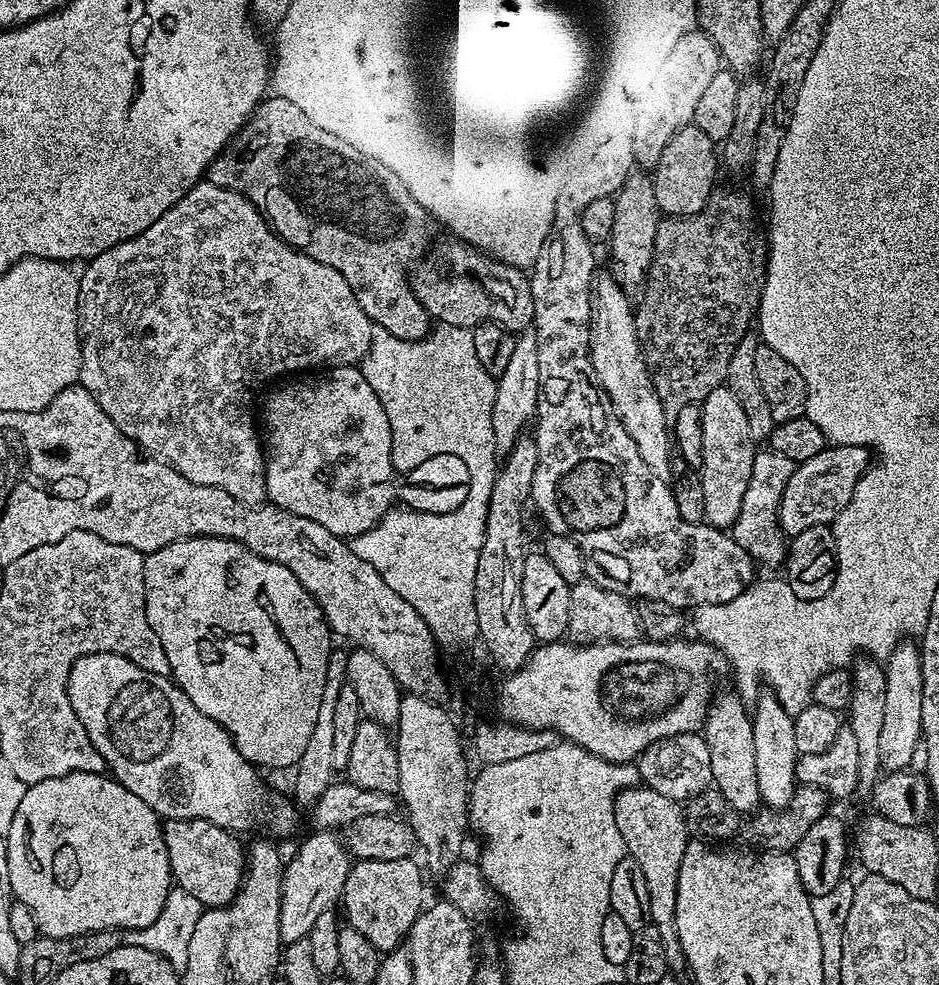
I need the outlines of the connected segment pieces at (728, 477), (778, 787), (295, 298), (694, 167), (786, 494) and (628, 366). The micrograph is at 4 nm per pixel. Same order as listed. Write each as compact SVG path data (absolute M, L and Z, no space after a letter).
M727 386L715 388L700 404L702 414L702 466L698 469L700 492L704 495L703 519L713 528L731 529L742 510L746 486L750 486L752 467L758 448L748 435L746 413Z
M760 694L751 709L750 719L754 730L754 767L758 769L758 790L760 799L765 805L769 804L769 809L784 810L791 805L792 795L796 792L798 781L796 778L796 761L798 753L794 746L794 726L792 725L794 716L787 712L782 706L782 702L771 694Z
M207 182L195 184L154 226L142 230L134 238L98 254L84 264L82 286L78 294L78 318L80 319L80 379L79 383L106 410L110 422L126 434L149 457L162 460L178 474L190 478L190 482L202 486L214 486L226 490L230 498L238 498L243 504L265 503L266 474L264 473L265 449L258 435L258 420L252 417L252 403L256 400L256 388L263 386L275 376L304 374L309 370L347 368L363 361L372 341L374 325L355 301L354 293L338 270L314 262L306 254L297 252L272 231L271 224L261 216L245 196L222 186Z
M694 126L678 130L678 134L666 142L666 150L662 150L662 158L658 158L651 173L654 198L658 198L658 206L665 217L693 216L704 209L717 183L718 156L712 153L712 148L714 141Z
M832 444L815 454L814 458L797 463L794 474L790 474L786 482L786 490L782 490L782 502L778 510L780 530L785 537L802 534L802 530L810 530L810 526L831 525L836 516L842 514L858 482L868 471L868 456L870 457L869 449L862 446Z
M600 274L592 282L592 325L590 326L590 354L592 355L591 375L599 389L604 393L616 417L622 422L626 434L634 438L634 446L638 446L638 454L642 454L642 462L654 470L654 474L668 478L672 472L672 456L674 460L674 440L670 435L670 416L664 404L658 398L656 387L652 385L652 377L644 362L644 354L636 337L636 318L634 306L628 302L629 293L611 274Z

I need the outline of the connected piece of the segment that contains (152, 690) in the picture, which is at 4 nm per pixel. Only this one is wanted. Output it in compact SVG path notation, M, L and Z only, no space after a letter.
M95 652L79 656L74 662L68 679L68 697L74 714L78 714L78 722L82 722L94 750L102 754L104 767L112 779L126 786L130 794L138 794L157 816L164 820L214 822L214 826L222 826L233 834L241 834L260 823L273 832L273 837L288 836L295 830L297 805L271 804L257 765L238 751L228 729L214 722L214 718L206 718L168 676L150 674L150 670L134 666L125 656Z

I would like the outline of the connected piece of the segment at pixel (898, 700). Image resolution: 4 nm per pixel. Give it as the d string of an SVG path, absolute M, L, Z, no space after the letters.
M901 642L889 654L886 674L886 715L882 721L878 754L880 763L888 770L904 770L909 767L912 755L917 755L922 744L922 670L920 650L915 643Z

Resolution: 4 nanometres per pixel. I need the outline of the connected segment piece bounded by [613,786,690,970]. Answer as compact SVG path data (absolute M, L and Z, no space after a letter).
M643 786L624 788L614 800L615 822L622 836L625 853L642 870L650 893L650 921L662 938L662 950L666 950L669 969L685 967L682 946L676 933L676 902L678 900L678 870L682 866L682 854L690 839L688 823L684 820L683 807L677 801Z

